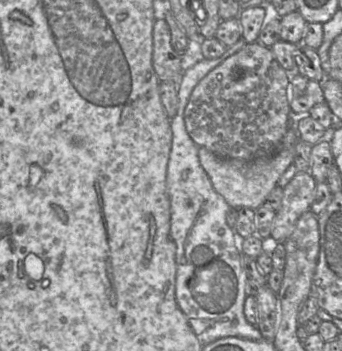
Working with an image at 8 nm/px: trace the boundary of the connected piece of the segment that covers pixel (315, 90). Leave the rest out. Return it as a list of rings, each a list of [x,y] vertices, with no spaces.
[[[301,74],[294,76],[289,85],[289,106],[295,113],[309,113],[316,104],[325,102],[323,91],[318,81]]]

